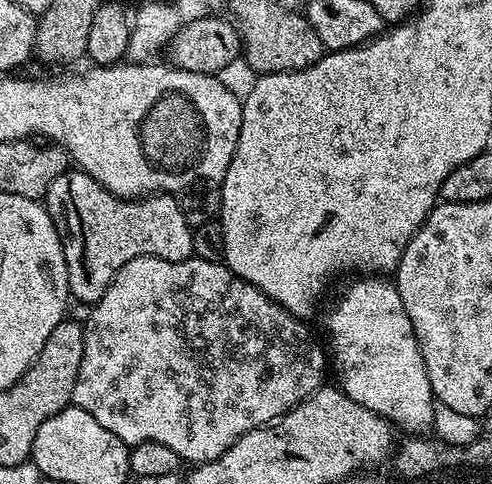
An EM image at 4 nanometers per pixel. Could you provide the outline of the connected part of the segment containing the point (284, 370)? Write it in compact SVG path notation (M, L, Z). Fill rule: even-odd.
M140 257L131 259L111 279L107 291L97 300L97 304L88 310L89 318L84 318L85 338L83 339L83 359L79 363L79 379L75 379L75 391L72 404L78 409L87 411L95 419L95 423L103 423L107 431L111 431L119 440L127 445L154 441L163 443L163 447L171 447L181 456L182 462L200 463L214 461L223 455L243 435L256 429L272 426L277 418L290 413L301 401L322 388L325 381L325 365L327 369L327 353L313 342L304 320L288 313L279 303L275 303L259 287L249 281L239 279L227 266L219 261L204 261L198 257L188 257L186 261L164 261L158 257Z

